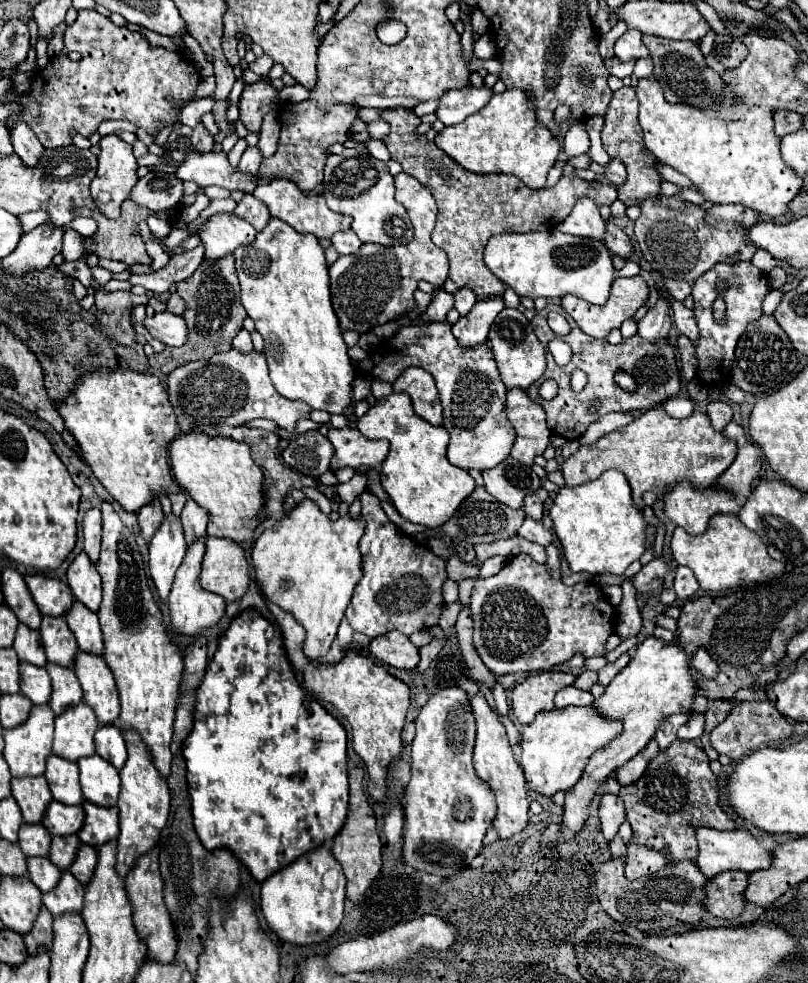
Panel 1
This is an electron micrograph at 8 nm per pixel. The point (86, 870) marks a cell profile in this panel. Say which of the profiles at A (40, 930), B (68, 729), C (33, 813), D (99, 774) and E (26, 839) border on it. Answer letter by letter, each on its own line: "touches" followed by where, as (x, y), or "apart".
A: apart
B: apart
C: apart
D: apart
E: apart

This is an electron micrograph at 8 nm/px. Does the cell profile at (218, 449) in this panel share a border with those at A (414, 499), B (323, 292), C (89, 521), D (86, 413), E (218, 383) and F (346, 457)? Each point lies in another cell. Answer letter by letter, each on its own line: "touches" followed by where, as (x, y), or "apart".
A: apart
B: apart
C: apart
D: touches (170, 465)
E: touches (197, 431)
F: apart

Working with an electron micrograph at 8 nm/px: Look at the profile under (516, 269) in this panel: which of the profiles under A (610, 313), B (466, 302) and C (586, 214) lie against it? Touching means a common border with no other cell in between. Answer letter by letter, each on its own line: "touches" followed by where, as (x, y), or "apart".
A: touches (587, 300)
B: apart
C: touches (579, 236)

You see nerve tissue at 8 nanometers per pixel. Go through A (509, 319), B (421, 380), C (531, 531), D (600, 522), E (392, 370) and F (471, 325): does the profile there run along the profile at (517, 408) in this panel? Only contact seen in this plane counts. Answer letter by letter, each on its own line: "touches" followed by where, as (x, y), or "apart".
A: touches (517, 387)
B: apart
C: apart
D: apart
E: touches (510, 422)
F: apart

